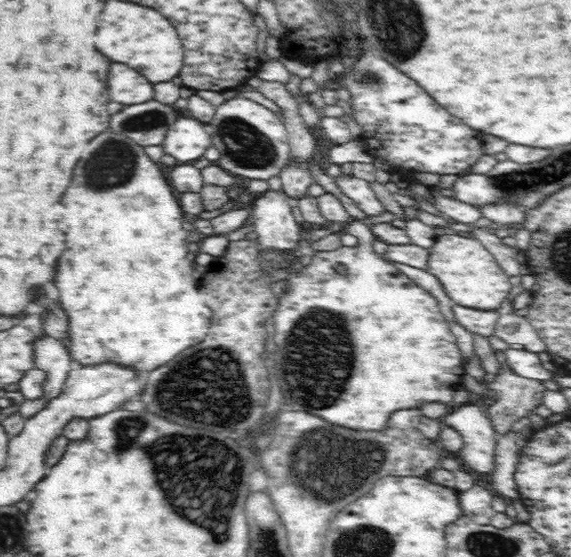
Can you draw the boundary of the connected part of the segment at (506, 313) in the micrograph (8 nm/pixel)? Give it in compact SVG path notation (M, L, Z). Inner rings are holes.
M507 299L503 302L498 310L500 317L497 319L493 335L509 345L523 345L524 349L531 353L546 352L543 345L539 345L539 341L535 341L535 337L531 337L531 329L527 329L527 319L514 313L513 301Z

